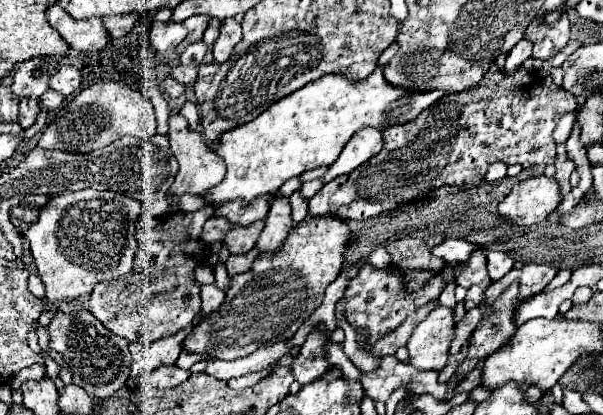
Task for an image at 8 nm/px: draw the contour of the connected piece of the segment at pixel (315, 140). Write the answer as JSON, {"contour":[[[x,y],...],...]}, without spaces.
{"contour":[[[380,66],[366,80],[352,82],[352,86],[348,86],[344,76],[326,74],[280,98],[252,122],[224,132],[218,138],[220,148],[216,154],[226,162],[228,172],[218,186],[204,194],[204,198],[220,206],[236,198],[248,204],[258,196],[276,194],[286,180],[300,176],[304,170],[330,166],[362,126],[384,130],[394,124],[410,122],[444,94],[444,90],[418,92],[392,86],[382,76]]]}

